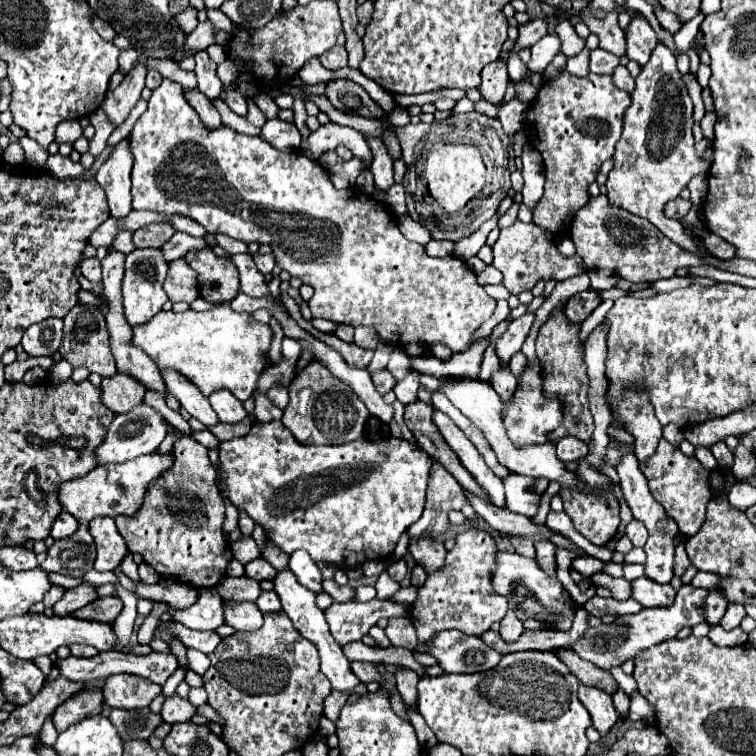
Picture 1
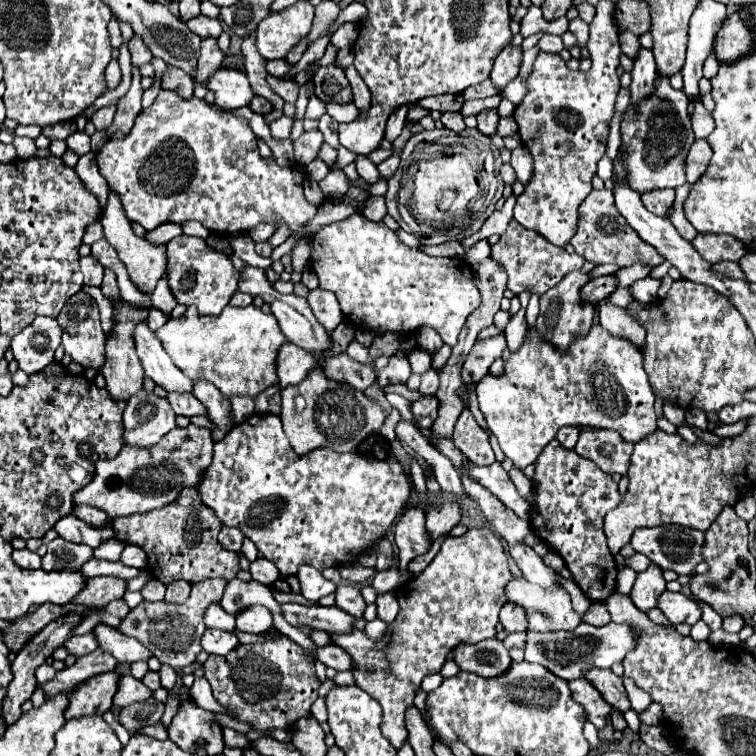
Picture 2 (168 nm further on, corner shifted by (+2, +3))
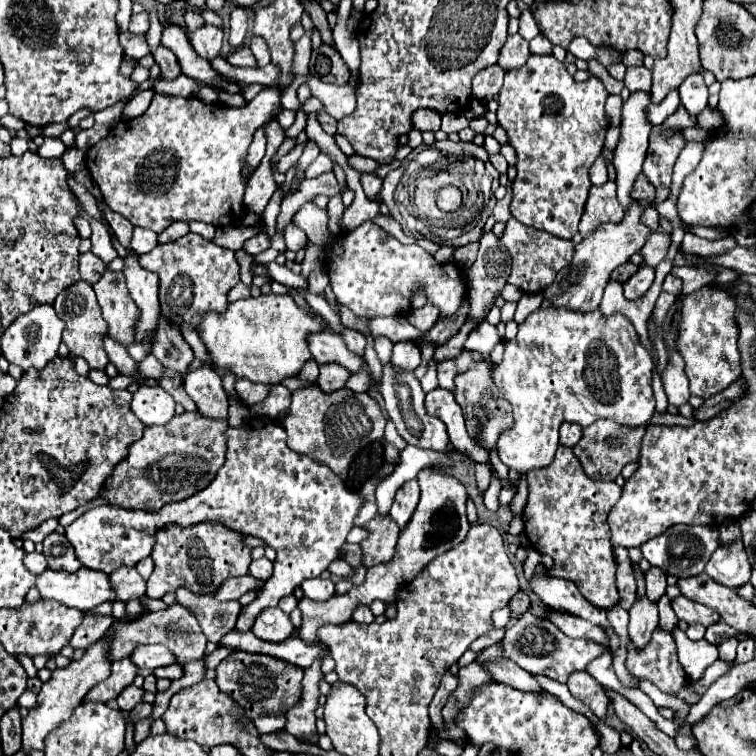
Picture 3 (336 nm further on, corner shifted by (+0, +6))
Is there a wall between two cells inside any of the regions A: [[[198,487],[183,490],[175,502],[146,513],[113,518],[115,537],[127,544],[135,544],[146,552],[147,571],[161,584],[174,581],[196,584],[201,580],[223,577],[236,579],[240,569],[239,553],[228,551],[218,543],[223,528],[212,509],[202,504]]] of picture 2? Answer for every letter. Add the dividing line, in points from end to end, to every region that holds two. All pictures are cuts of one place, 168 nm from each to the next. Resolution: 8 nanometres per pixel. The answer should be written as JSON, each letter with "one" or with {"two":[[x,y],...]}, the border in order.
{"A":"one"}

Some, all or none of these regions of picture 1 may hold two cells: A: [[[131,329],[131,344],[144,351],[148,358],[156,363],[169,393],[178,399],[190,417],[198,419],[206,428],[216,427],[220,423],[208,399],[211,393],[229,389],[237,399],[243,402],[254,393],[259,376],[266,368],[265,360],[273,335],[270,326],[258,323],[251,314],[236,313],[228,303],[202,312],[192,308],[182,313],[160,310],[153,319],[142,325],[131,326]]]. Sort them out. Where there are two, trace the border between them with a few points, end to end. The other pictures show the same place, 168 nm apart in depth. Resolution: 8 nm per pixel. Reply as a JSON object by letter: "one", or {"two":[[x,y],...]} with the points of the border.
{"A":{"two":[[160,370],[172,369],[180,372],[207,397]]}}

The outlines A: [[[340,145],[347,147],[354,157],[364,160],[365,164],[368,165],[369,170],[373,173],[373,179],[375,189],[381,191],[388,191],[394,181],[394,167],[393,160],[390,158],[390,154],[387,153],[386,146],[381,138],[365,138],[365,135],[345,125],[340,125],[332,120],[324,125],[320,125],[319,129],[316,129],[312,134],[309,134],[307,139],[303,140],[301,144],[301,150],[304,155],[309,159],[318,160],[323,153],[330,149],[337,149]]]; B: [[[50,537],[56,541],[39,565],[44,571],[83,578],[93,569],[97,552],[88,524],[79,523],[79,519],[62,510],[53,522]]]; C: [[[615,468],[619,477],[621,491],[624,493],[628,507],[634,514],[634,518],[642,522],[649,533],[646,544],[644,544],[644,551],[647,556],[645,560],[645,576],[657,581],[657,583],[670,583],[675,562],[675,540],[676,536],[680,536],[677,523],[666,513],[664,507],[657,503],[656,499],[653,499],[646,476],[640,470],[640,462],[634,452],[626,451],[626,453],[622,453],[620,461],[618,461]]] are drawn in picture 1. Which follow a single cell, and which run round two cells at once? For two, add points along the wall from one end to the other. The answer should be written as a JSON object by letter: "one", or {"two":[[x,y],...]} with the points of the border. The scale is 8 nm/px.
{"A":{"two":[[367,138],[366,143],[372,153],[369,164]]},"B":{"two":[[79,523],[75,531],[66,538],[56,540]]},"C":"one"}

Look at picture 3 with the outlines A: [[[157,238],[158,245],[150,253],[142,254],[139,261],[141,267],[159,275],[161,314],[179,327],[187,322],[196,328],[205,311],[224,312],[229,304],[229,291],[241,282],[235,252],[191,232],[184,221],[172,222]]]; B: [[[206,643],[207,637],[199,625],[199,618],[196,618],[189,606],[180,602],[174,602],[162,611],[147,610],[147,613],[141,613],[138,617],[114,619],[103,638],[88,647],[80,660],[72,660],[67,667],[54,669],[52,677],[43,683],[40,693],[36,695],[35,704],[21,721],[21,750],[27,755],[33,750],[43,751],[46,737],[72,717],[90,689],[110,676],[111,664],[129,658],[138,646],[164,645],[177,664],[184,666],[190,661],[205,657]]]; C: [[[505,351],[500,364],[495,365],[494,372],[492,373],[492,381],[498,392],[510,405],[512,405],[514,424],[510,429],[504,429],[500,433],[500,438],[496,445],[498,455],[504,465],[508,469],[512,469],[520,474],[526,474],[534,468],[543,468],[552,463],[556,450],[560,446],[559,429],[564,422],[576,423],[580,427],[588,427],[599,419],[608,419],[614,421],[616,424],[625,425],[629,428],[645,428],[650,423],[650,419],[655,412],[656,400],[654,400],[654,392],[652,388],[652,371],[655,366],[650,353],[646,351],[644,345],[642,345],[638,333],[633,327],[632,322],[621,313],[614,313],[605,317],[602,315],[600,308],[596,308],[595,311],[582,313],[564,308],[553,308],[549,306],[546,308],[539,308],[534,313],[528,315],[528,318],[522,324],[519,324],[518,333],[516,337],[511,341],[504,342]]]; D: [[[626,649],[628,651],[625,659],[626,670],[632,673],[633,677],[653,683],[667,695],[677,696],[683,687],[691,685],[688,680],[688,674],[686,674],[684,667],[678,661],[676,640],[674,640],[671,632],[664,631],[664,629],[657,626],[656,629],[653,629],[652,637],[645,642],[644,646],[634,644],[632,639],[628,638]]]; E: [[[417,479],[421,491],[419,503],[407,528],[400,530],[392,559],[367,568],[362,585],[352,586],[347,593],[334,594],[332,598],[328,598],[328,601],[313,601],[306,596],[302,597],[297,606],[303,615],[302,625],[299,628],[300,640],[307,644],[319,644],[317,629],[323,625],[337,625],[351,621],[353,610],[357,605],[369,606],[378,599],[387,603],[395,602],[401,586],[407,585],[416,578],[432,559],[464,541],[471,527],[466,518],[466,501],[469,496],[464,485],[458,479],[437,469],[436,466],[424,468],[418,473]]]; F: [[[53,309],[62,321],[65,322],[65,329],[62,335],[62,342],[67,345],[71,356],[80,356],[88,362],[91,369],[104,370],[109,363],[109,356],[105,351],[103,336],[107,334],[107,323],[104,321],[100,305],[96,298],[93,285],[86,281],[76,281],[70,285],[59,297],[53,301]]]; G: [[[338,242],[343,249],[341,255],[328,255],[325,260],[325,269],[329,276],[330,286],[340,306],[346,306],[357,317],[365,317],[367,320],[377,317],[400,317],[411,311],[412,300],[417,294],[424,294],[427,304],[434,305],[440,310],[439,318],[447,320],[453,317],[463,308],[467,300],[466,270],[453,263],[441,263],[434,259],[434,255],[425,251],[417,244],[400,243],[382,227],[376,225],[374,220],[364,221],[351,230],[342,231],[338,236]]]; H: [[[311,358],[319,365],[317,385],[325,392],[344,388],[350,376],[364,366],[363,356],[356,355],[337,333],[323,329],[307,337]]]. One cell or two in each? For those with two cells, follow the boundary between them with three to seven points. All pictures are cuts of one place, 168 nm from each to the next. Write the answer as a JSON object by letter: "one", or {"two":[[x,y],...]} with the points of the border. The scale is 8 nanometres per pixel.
{"A":{"two":[[191,232],[187,232],[174,240],[158,244]]},"B":{"two":[[102,638],[106,643],[107,660],[111,663]]},"C":"one","D":"one","E":"one","F":"one","G":"one","H":{"two":[[319,366],[328,362],[338,362],[353,373]]}}

